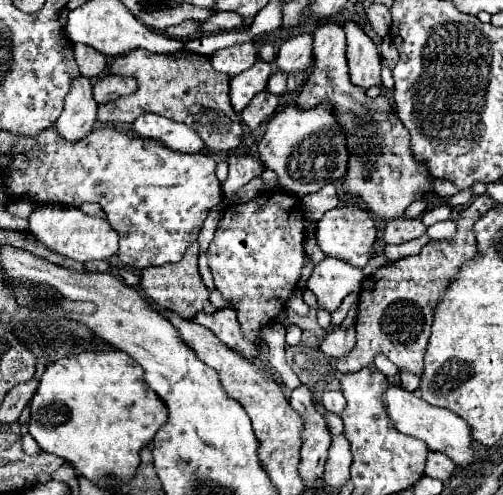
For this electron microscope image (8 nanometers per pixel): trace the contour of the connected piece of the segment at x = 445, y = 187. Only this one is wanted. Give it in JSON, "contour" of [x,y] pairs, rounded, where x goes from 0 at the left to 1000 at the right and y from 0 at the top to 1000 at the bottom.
{"contour":[[[865,362],[861,366],[863,390],[875,400],[893,400],[909,392],[915,384],[893,364]]]}

